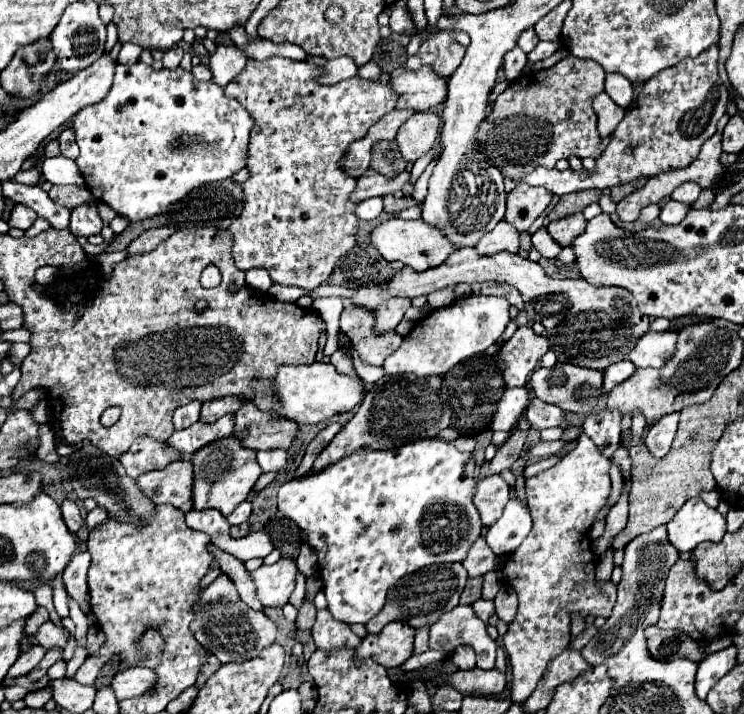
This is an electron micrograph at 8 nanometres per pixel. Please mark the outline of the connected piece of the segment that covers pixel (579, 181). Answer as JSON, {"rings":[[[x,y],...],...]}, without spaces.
{"rings":[[[713,46],[697,58],[685,58],[679,64],[661,70],[653,80],[647,80],[635,106],[625,112],[625,118],[611,134],[607,150],[595,158],[593,170],[583,168],[581,172],[575,172],[567,168],[559,172],[557,168],[535,168],[525,176],[525,182],[563,196],[587,188],[605,190],[641,176],[651,178],[675,168],[687,168],[697,158],[703,142],[715,134],[717,122],[727,108],[727,90],[717,74],[717,52],[719,46]]]}

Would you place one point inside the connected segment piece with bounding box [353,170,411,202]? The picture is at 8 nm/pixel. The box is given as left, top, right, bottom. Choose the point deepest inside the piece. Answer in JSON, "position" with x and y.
{"position":[372,183]}

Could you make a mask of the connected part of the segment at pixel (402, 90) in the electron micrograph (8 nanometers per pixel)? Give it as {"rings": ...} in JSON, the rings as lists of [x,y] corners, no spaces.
{"rings":[[[423,66],[417,72],[395,68],[391,72],[393,90],[399,94],[397,108],[413,108],[425,112],[439,106],[447,98],[447,78],[439,76],[433,68]]]}

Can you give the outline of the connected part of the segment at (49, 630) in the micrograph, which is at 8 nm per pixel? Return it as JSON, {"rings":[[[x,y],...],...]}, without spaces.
{"rings":[[[45,622],[41,628],[39,628],[39,632],[35,634],[35,636],[27,636],[25,640],[23,640],[23,650],[27,648],[27,644],[33,644],[33,642],[37,642],[37,644],[41,644],[43,648],[53,648],[53,646],[59,646],[59,648],[65,648],[65,642],[67,642],[67,636],[63,634],[63,630],[61,628],[57,628],[53,622]]]}

